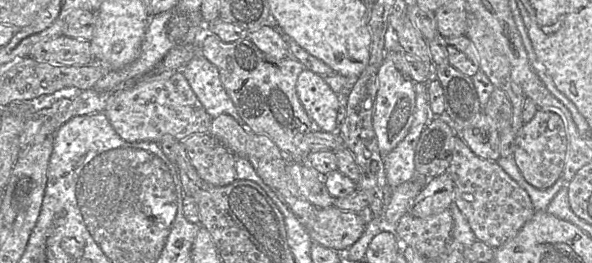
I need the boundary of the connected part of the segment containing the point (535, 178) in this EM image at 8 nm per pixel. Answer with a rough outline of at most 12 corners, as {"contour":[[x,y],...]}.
{"contour":[[537,109],[516,133],[524,179],[547,189],[562,175],[565,116]]}

